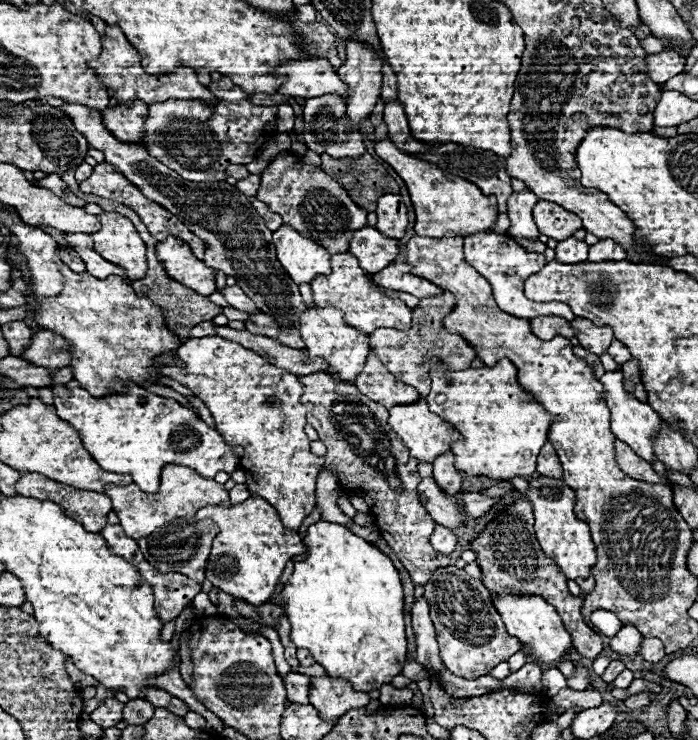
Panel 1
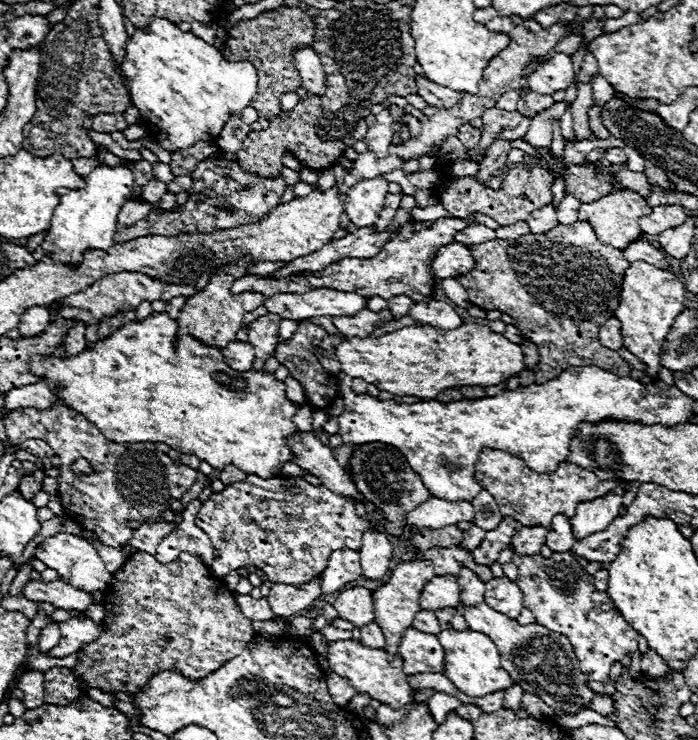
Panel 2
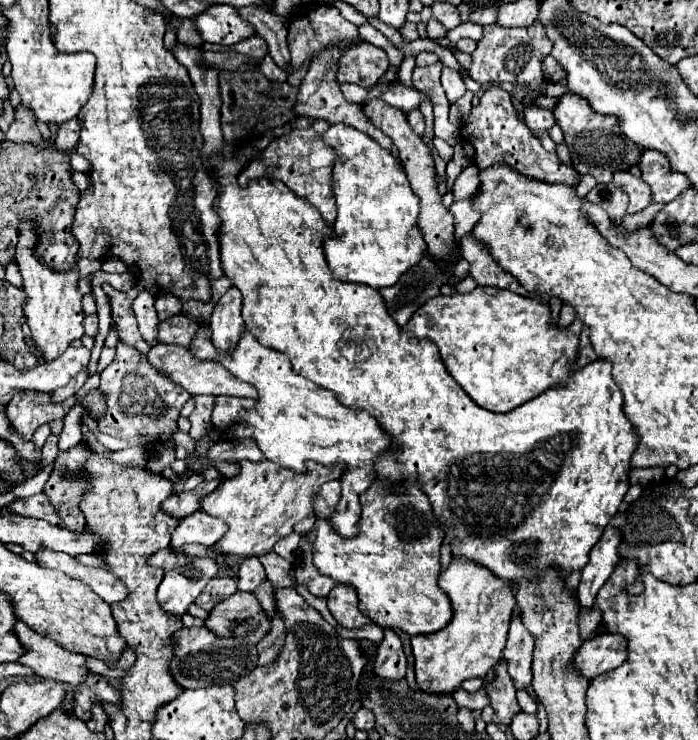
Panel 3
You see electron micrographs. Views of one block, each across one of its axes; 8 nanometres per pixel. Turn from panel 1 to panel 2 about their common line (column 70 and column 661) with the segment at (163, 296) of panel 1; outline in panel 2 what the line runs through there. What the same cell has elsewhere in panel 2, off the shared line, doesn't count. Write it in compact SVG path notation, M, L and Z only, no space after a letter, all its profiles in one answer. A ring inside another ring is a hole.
M659 167L646 168L644 170L648 178L648 182L651 185L658 186L662 191L667 191L670 186L670 182L664 170Z

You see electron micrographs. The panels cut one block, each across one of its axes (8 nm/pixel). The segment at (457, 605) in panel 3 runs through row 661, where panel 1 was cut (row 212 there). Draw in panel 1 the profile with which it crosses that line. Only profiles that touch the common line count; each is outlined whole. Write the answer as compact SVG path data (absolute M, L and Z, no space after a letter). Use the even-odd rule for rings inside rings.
M388 138L376 142L376 154L388 162L398 176L406 182L414 210L416 210L416 234L430 236L430 238L444 238L448 234L458 236L472 236L478 232L486 232L494 226L498 218L498 200L496 196L486 196L480 192L478 186L470 184L464 178L450 178L438 166L408 156L406 152L398 150Z

